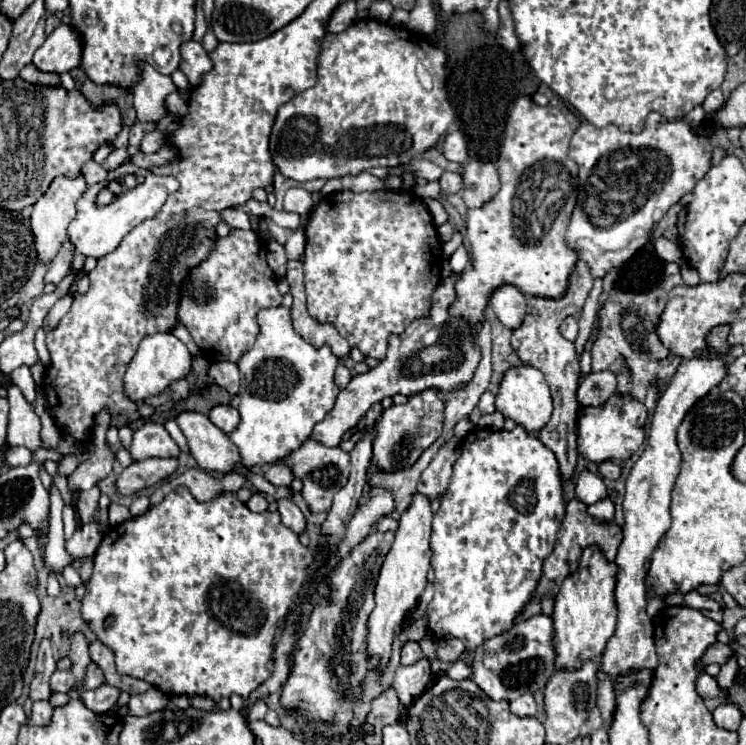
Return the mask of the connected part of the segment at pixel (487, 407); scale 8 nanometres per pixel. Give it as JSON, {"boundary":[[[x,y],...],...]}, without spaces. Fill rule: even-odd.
{"boundary":[[[484,393],[482,397],[480,397],[480,401],[478,401],[478,411],[482,413],[482,415],[486,415],[486,413],[494,413],[496,411],[496,407],[494,407],[494,395],[492,393]]]}

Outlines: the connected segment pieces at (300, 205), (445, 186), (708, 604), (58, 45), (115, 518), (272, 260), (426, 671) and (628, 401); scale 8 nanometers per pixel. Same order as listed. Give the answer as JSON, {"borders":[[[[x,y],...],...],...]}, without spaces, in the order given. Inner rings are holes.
{"borders":[[[[294,187],[294,189],[288,189],[286,195],[284,195],[284,211],[294,211],[294,213],[300,213],[300,215],[308,215],[310,209],[314,207],[314,201],[312,201],[312,195],[300,187]]],[[[444,173],[440,177],[440,187],[442,187],[442,193],[444,195],[452,195],[452,193],[458,193],[462,189],[462,175],[460,173]]],[[[698,591],[686,593],[686,595],[684,595],[682,605],[692,607],[692,609],[710,609],[710,611],[718,611],[718,609],[720,609],[720,605],[718,605],[714,599],[706,597],[706,595],[700,595]]],[[[62,23],[56,27],[44,41],[44,45],[34,53],[32,63],[40,71],[64,73],[80,65],[82,59],[82,33],[78,33],[72,25]]],[[[112,503],[108,508],[109,523],[113,526],[119,525],[132,517],[128,508]]],[[[270,241],[270,243],[268,243],[268,265],[270,265],[270,269],[272,269],[280,279],[284,277],[286,263],[288,263],[288,257],[286,257],[284,245],[280,245],[278,241]]],[[[420,659],[416,665],[410,665],[410,667],[400,665],[396,669],[396,675],[392,681],[392,687],[398,693],[400,705],[408,707],[420,693],[424,693],[430,679],[432,679],[432,673],[430,673],[430,661],[428,659]]],[[[612,395],[600,407],[584,407],[578,417],[578,451],[584,459],[602,463],[602,461],[624,461],[644,441],[644,423],[646,409],[640,401],[628,395]]]]}

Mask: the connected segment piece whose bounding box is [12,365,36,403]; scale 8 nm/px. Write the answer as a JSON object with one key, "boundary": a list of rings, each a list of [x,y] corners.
{"boundary":[[[22,365],[22,367],[14,370],[12,383],[24,391],[24,397],[30,403],[36,399],[36,385],[34,385],[34,379],[32,379],[32,373],[30,373],[28,365]]]}

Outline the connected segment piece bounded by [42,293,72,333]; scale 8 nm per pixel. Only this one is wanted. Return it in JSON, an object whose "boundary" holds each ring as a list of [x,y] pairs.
{"boundary":[[[68,293],[68,295],[64,295],[64,297],[62,297],[62,299],[48,311],[42,329],[44,329],[46,333],[50,333],[52,329],[56,329],[58,323],[60,323],[60,319],[70,311],[70,305],[72,305],[72,295]]]}

